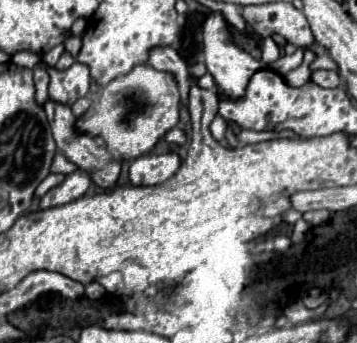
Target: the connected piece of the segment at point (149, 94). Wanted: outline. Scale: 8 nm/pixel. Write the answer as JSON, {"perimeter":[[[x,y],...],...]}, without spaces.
{"perimeter":[[[137,65],[131,73],[121,75],[99,89],[103,89],[103,97],[93,99],[93,105],[89,107],[89,111],[81,119],[77,119],[77,129],[93,137],[103,137],[107,145],[115,145],[121,153],[121,159],[137,159],[139,155],[149,153],[155,147],[155,143],[179,121],[181,99],[179,99],[179,87],[171,73],[155,71],[151,65]]]}

